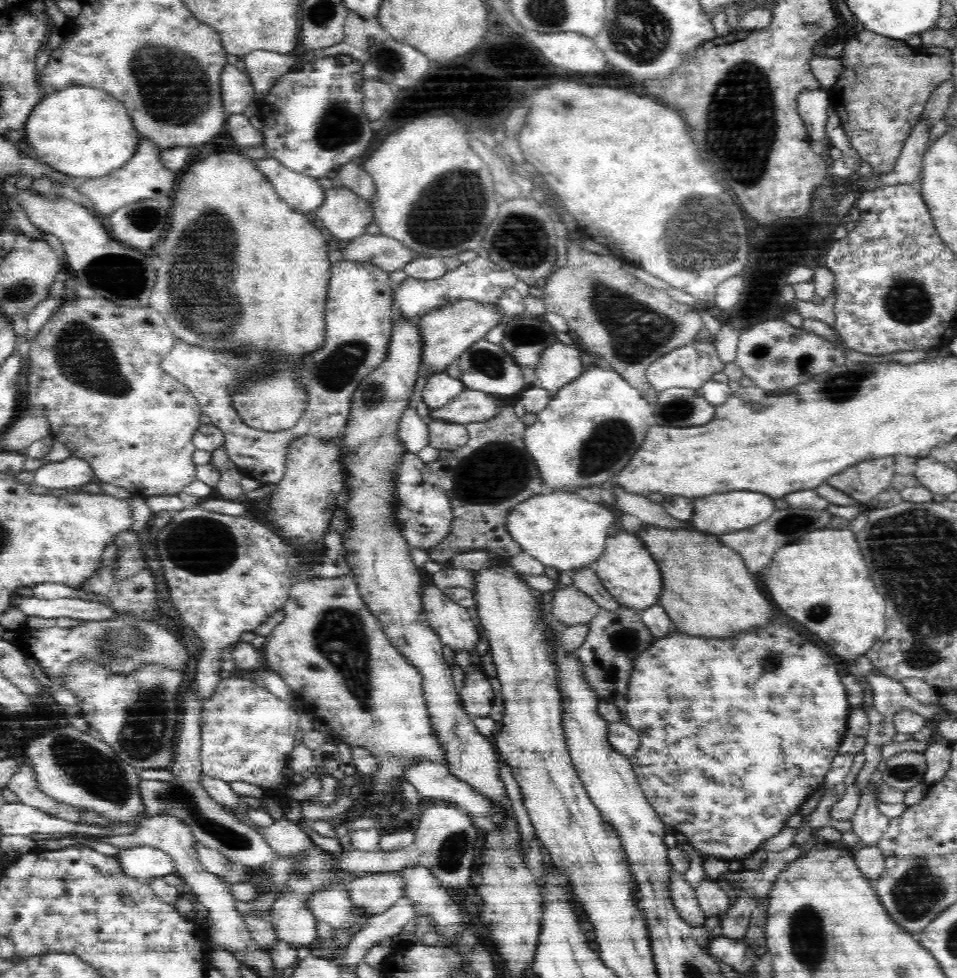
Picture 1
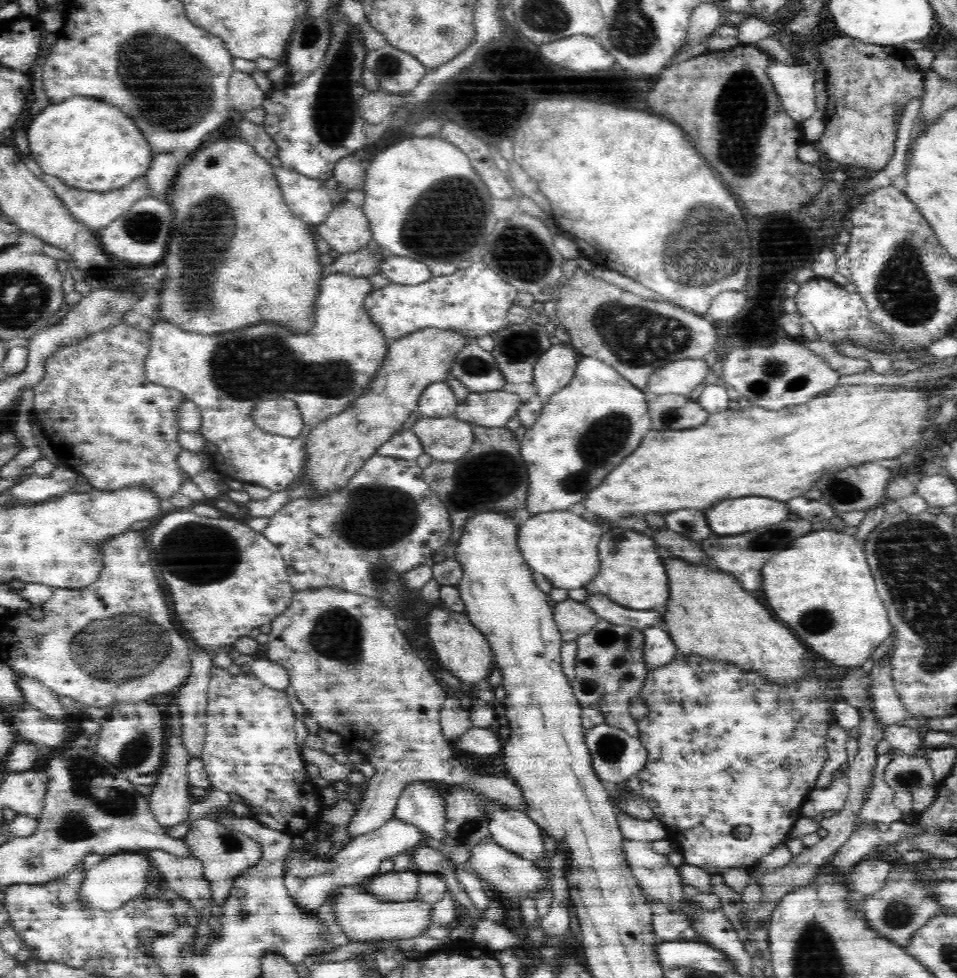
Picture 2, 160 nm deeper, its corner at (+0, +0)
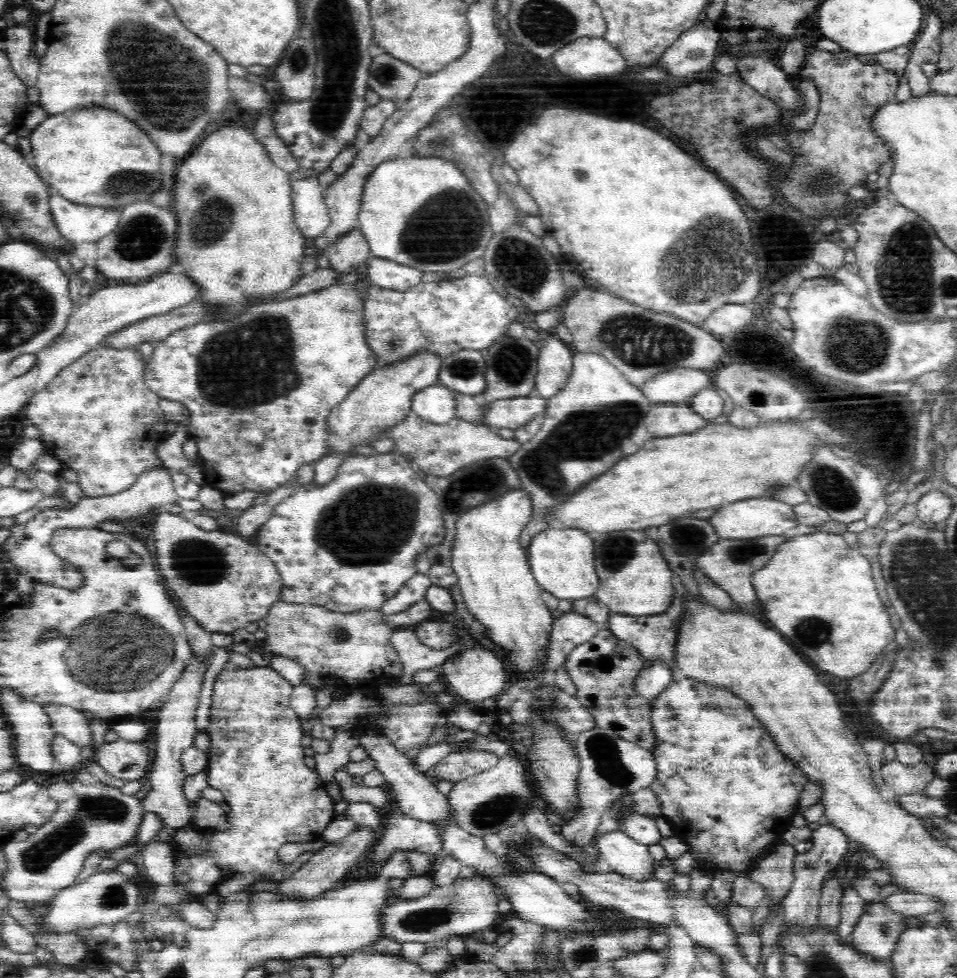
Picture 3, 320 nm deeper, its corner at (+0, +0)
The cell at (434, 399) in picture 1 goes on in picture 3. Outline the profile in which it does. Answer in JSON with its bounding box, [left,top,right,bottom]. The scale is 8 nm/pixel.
[411,382,456,424]

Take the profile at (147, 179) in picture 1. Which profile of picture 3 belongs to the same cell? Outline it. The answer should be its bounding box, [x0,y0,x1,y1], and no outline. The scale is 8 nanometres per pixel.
[51,190,123,246]

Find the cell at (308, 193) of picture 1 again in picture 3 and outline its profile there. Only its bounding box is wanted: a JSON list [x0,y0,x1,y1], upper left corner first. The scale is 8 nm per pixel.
[289,176,331,238]

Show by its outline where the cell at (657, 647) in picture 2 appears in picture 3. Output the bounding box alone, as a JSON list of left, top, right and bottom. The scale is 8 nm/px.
[634,660,674,702]

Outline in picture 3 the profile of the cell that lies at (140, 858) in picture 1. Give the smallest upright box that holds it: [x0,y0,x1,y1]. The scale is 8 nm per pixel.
[46,868,146,934]

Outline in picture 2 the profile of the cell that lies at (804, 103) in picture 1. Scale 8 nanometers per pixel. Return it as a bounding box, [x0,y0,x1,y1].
[769,61,826,122]

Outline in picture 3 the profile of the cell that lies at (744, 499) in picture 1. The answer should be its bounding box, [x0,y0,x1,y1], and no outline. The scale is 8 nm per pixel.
[710,496,798,539]

